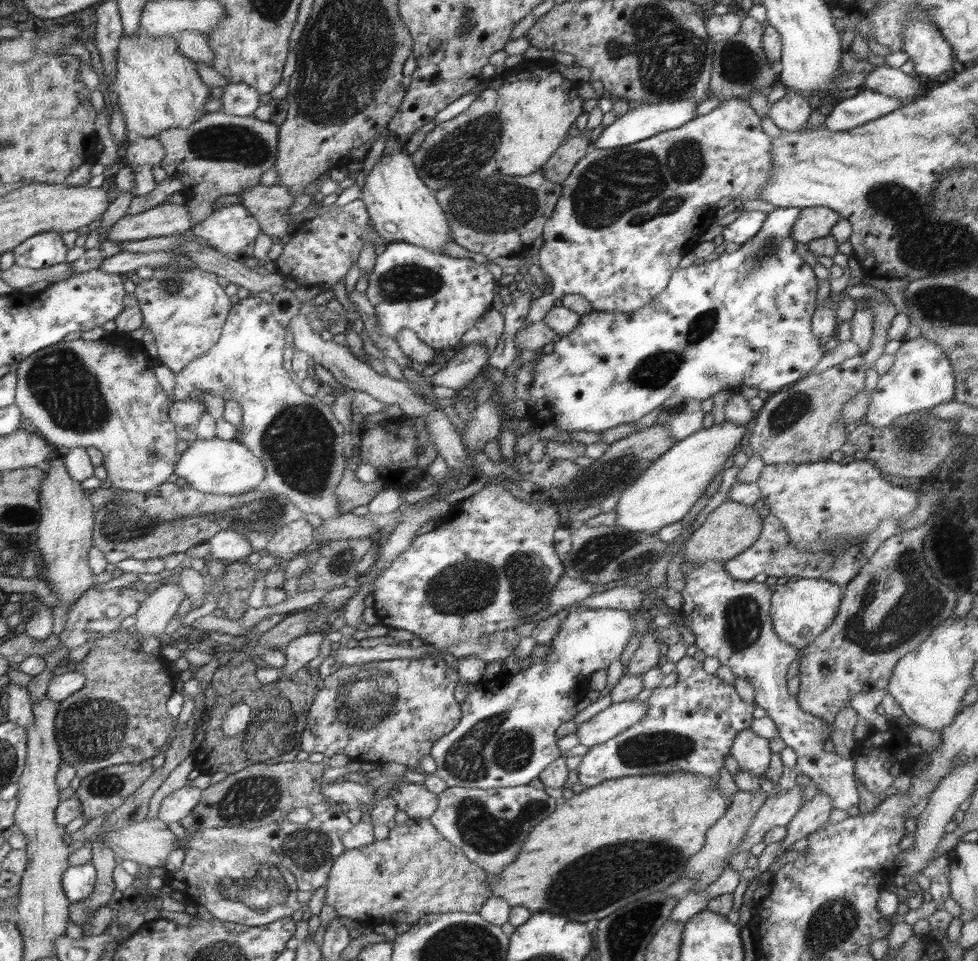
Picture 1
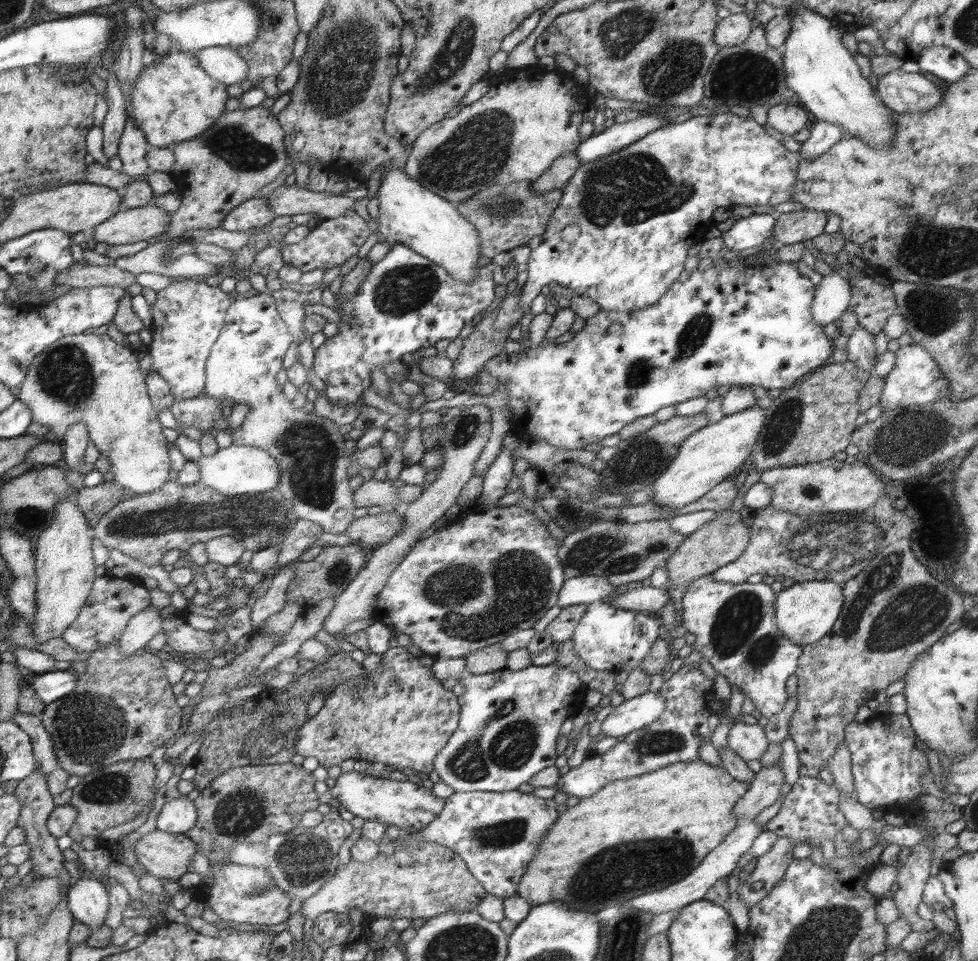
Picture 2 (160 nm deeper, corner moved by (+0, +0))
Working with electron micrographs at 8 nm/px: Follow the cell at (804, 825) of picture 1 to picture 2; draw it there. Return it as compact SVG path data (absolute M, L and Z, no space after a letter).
M780 837L774 847L764 856L757 857L755 869L744 884L737 887L740 899L752 908L766 898L776 883L784 876L787 866L792 862L794 845L790 839Z

